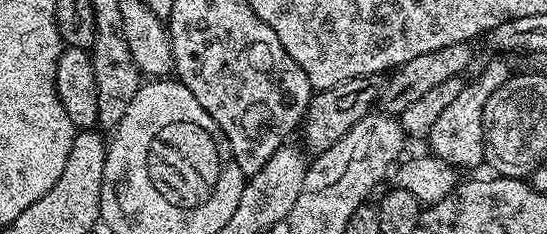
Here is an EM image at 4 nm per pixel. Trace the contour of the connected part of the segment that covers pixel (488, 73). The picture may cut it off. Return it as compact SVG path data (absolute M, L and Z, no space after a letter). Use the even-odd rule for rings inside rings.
M509 55L494 56L494 61L489 61L485 65L485 70L474 79L473 82L465 83L459 95L446 108L442 115L436 120L435 125L427 138L432 156L443 159L448 165L453 166L458 171L473 169L481 160L486 160L487 150L485 147L485 132L483 131L483 111L487 99L503 83L507 83L510 77L514 76L514 58Z

